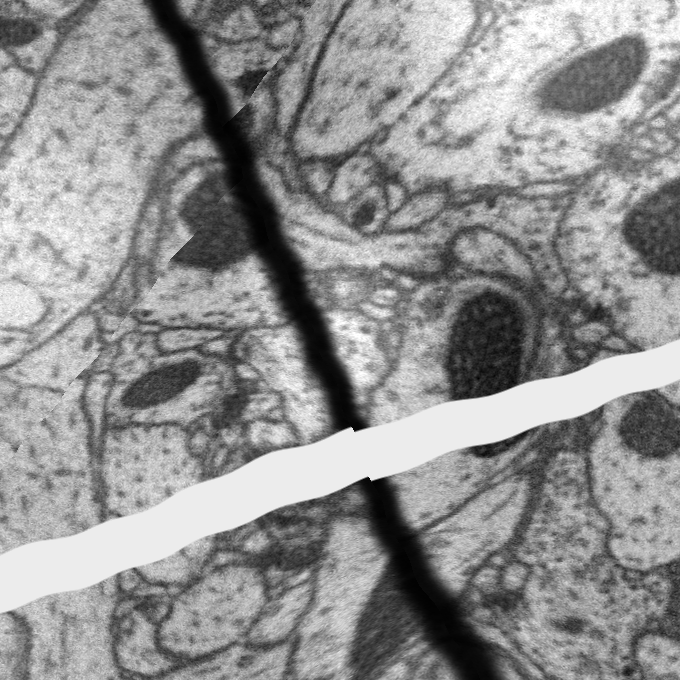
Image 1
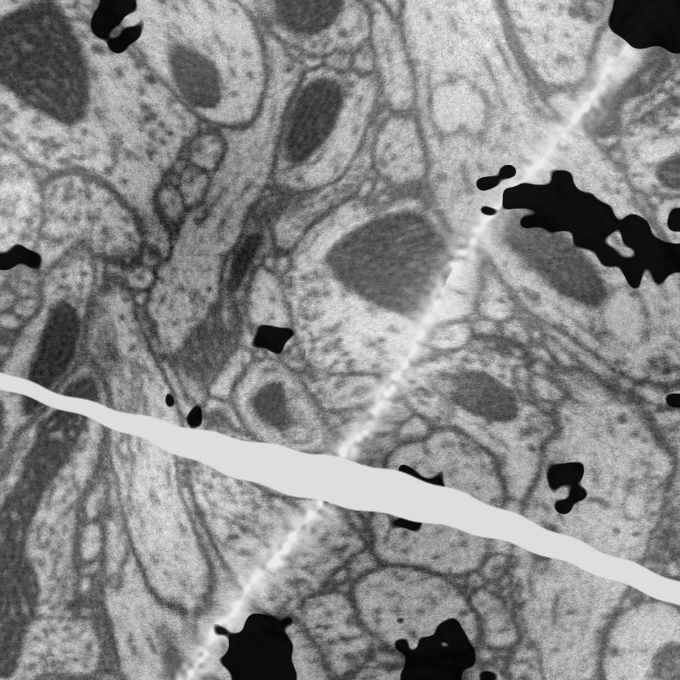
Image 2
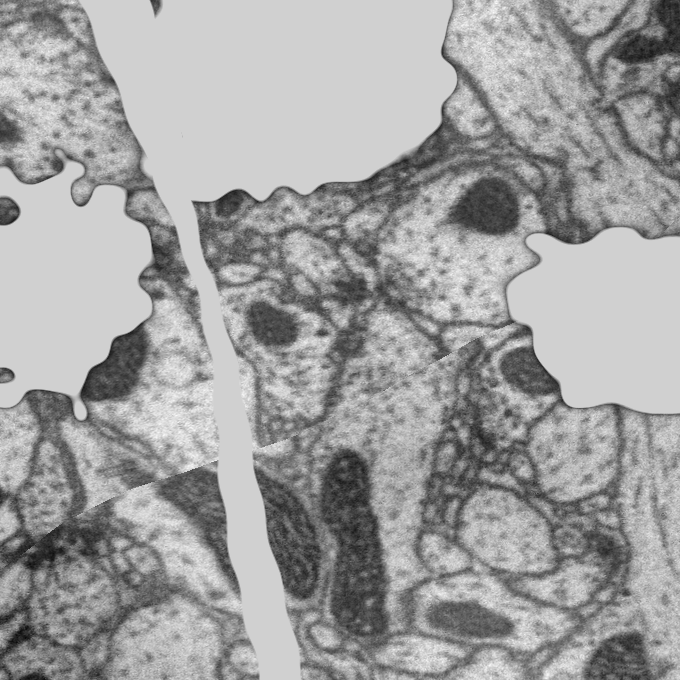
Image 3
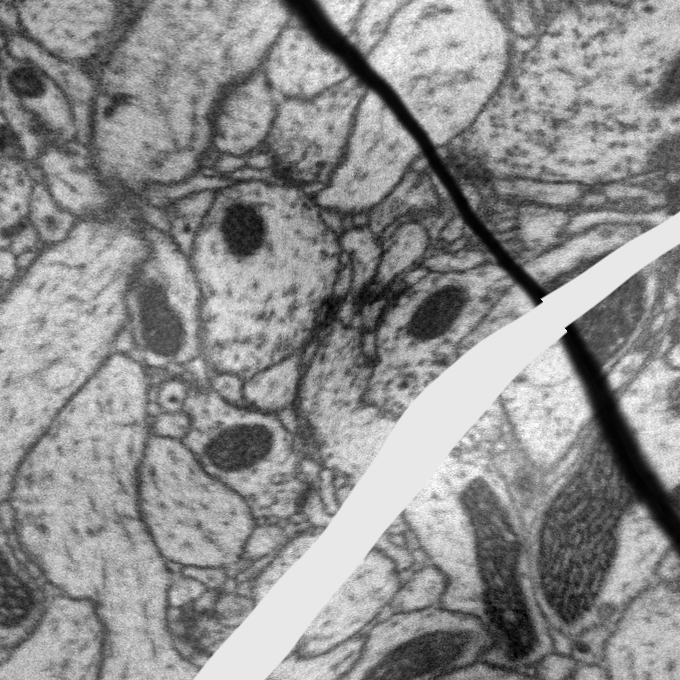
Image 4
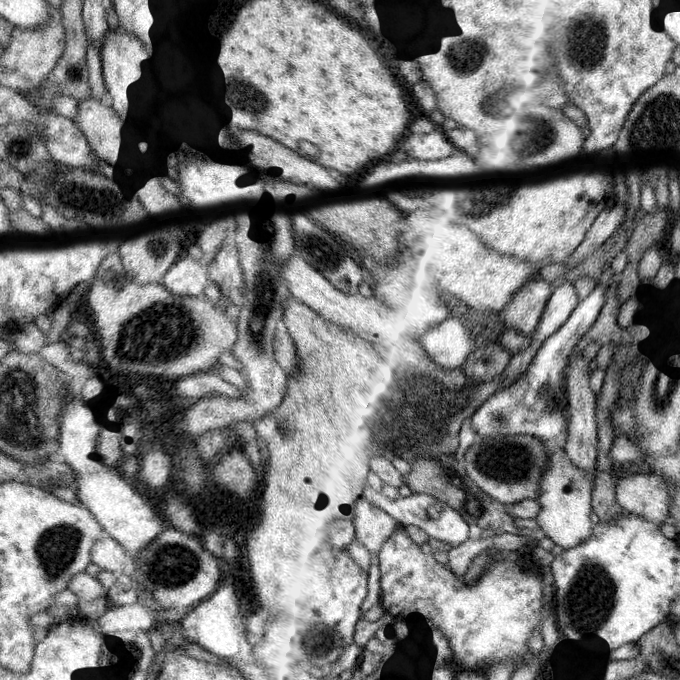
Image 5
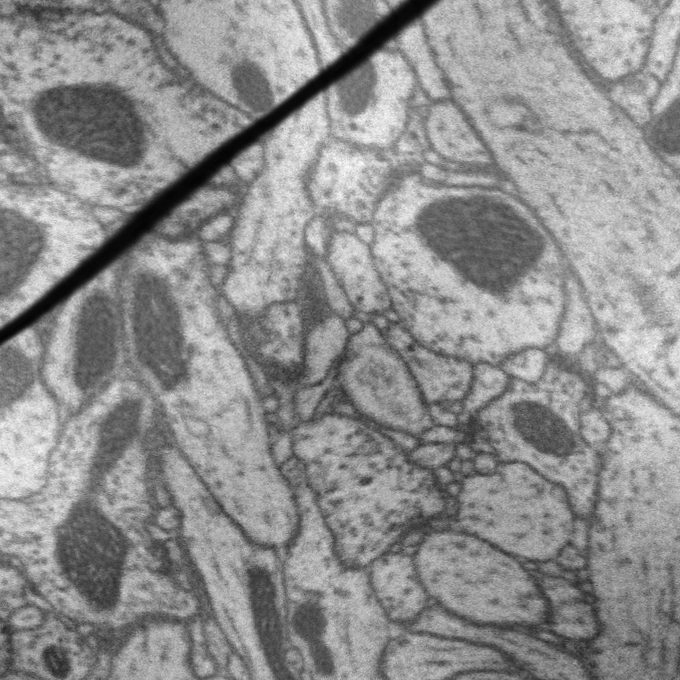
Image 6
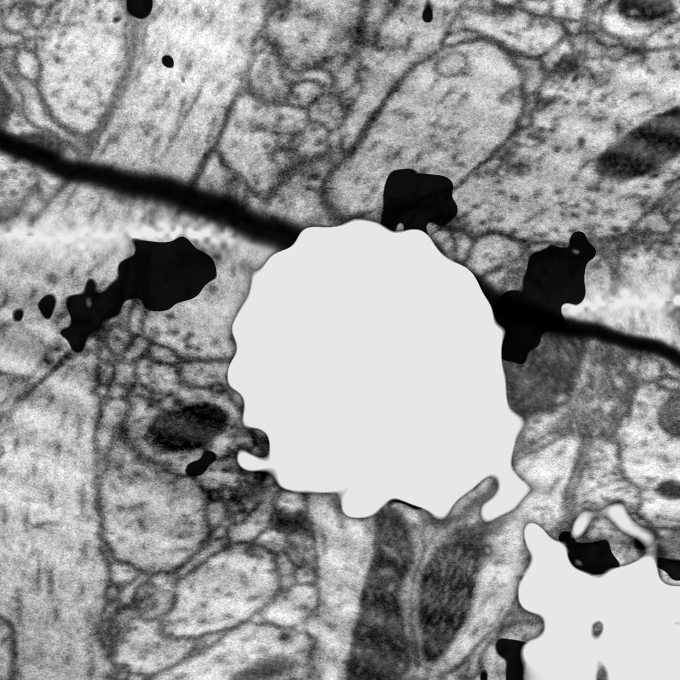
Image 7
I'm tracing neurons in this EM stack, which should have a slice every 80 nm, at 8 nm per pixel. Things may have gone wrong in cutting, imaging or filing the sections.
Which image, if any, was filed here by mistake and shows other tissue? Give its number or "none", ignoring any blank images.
5

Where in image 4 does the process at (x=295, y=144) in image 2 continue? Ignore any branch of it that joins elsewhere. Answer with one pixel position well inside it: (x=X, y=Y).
(x=295, y=62)

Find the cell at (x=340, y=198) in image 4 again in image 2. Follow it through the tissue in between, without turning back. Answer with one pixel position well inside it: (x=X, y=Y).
(x=180, y=13)

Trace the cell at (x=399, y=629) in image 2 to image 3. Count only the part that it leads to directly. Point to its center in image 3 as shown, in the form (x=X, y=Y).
(x=499, y=525)

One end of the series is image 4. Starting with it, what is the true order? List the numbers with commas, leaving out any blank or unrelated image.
4, 3, 7, 1, 6, 2

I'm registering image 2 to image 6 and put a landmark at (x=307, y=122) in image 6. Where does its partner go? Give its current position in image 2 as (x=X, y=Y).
(x=257, y=159)

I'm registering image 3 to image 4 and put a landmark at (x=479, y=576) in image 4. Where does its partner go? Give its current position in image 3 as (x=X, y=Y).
(x=378, y=546)

